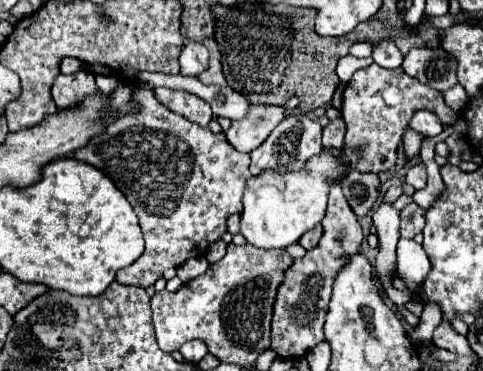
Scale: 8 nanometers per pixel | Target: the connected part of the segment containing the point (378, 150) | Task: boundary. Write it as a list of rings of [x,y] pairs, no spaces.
[[[370,64],[354,72],[352,80],[346,84],[344,90],[344,104],[342,104],[342,118],[346,122],[346,156],[348,168],[360,172],[384,172],[396,166],[400,140],[404,136],[404,128],[408,126],[412,114],[420,108],[434,110],[434,114],[444,124],[454,124],[456,114],[446,106],[440,92],[428,88],[408,76],[402,68],[388,70],[380,68],[378,64]]]

